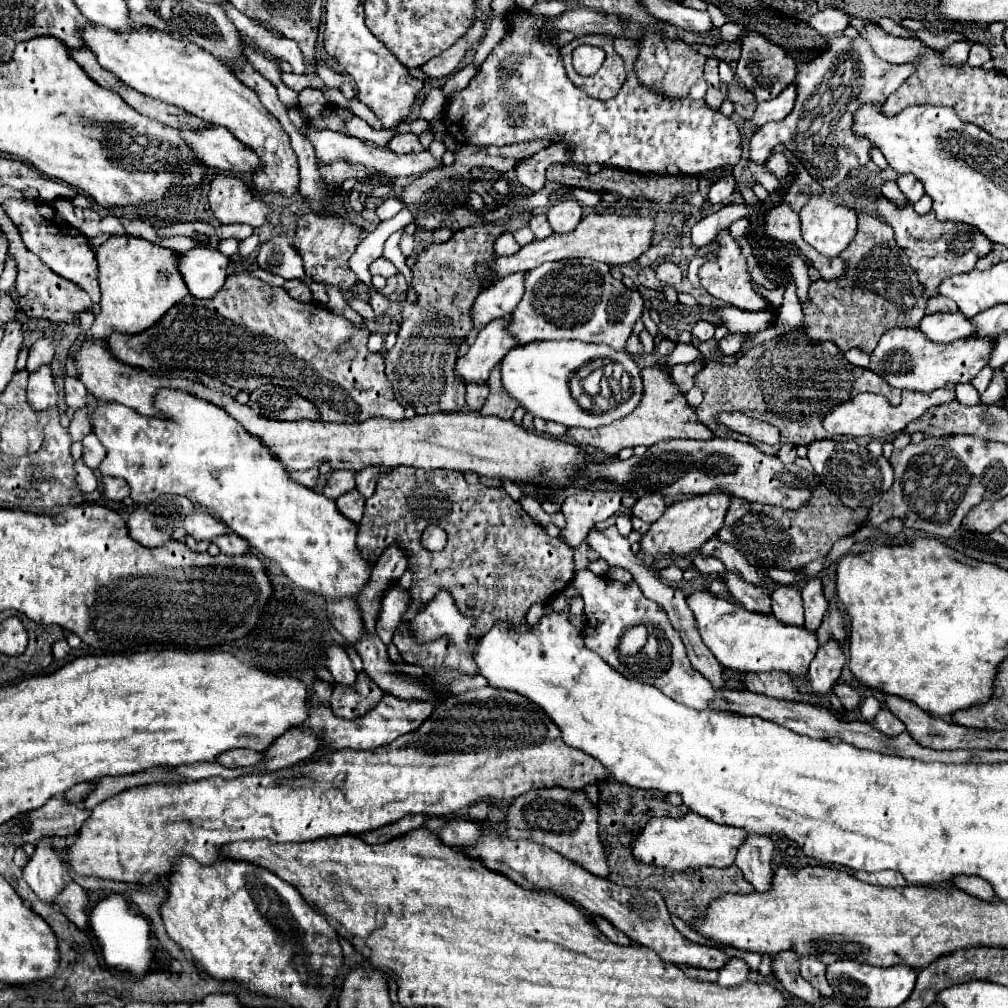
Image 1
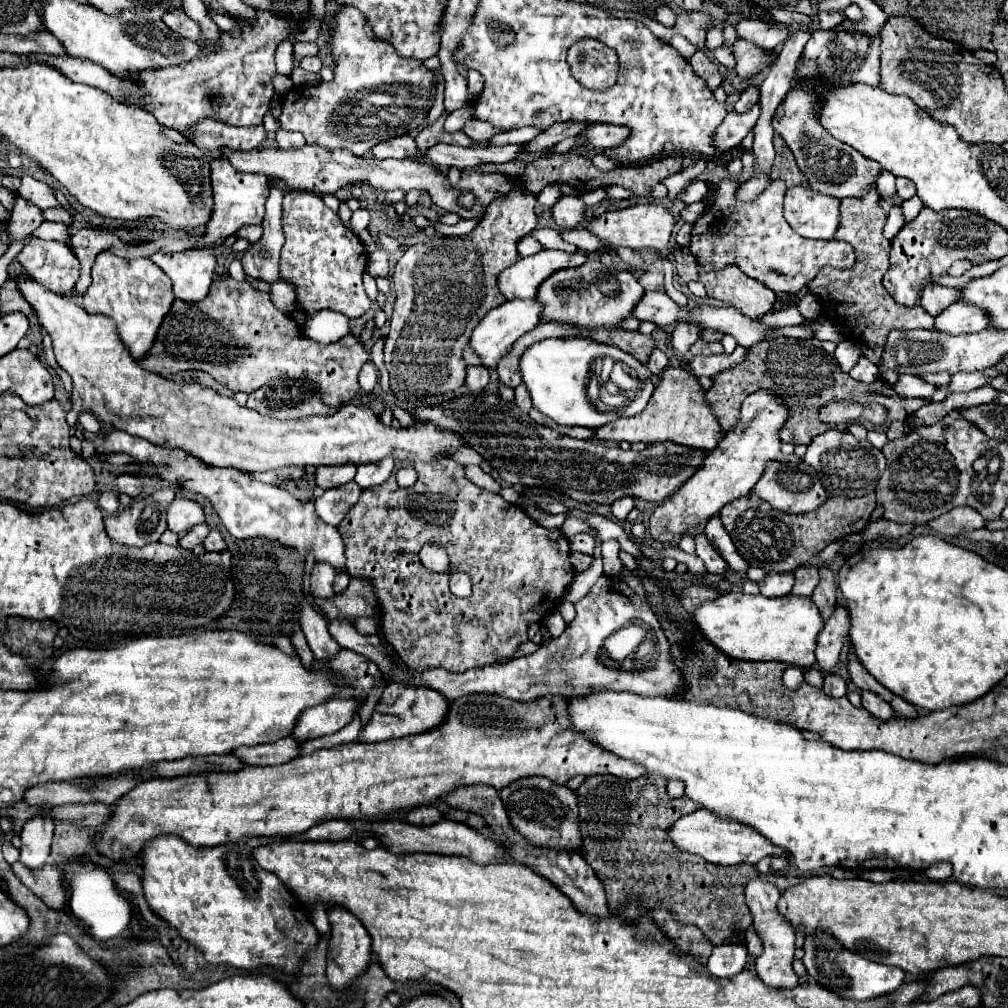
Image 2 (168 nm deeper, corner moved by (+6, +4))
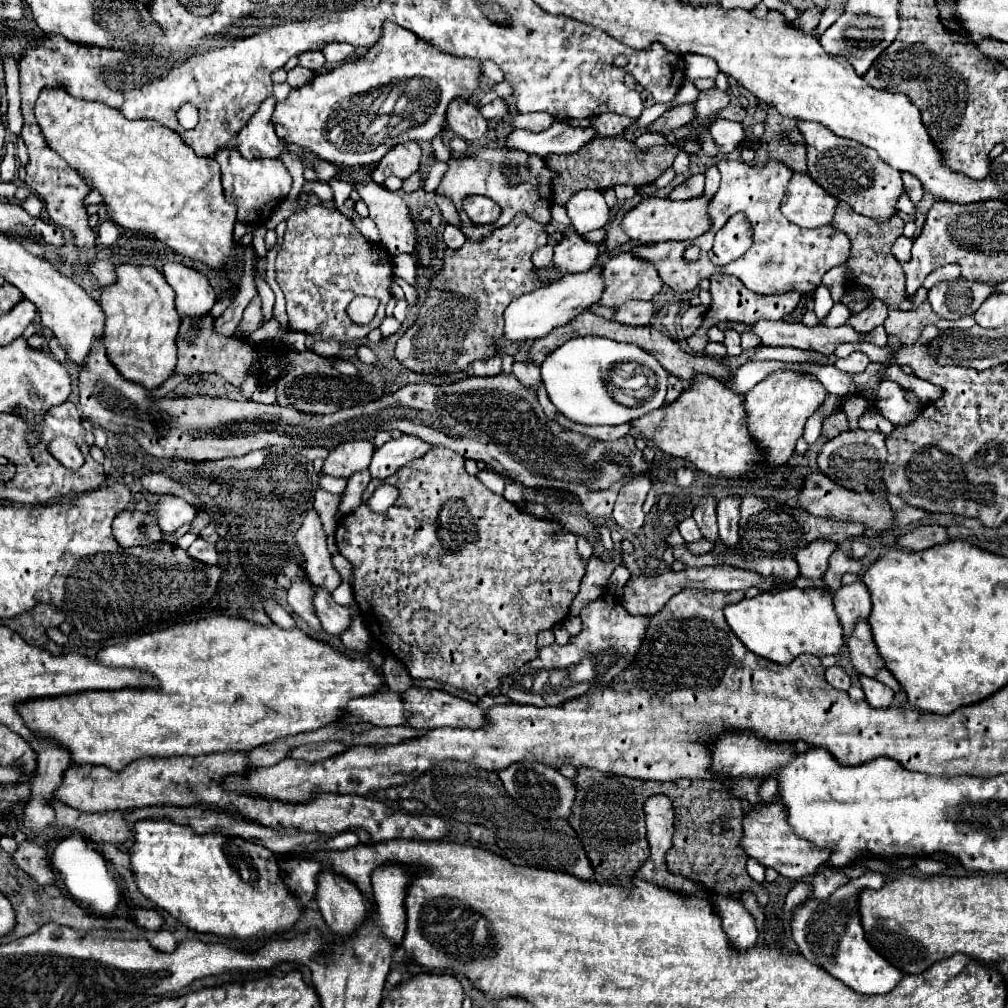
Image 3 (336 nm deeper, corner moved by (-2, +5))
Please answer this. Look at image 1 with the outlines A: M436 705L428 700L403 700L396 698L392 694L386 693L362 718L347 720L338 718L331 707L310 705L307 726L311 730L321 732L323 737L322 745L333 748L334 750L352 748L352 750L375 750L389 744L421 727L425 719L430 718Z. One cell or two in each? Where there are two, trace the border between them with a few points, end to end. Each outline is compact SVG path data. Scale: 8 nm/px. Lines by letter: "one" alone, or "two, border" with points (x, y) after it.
A: one

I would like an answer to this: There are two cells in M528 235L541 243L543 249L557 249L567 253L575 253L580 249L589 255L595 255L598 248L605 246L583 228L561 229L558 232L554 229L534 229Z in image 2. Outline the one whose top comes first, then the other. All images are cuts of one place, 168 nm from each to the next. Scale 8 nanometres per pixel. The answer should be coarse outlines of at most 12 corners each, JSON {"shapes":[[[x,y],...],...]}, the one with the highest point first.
{"shapes":[[[572,228],[559,231],[564,242],[595,255],[604,243],[587,232]],[[534,229],[528,235],[541,243],[543,249],[567,253],[579,250],[564,242],[559,231]]]}

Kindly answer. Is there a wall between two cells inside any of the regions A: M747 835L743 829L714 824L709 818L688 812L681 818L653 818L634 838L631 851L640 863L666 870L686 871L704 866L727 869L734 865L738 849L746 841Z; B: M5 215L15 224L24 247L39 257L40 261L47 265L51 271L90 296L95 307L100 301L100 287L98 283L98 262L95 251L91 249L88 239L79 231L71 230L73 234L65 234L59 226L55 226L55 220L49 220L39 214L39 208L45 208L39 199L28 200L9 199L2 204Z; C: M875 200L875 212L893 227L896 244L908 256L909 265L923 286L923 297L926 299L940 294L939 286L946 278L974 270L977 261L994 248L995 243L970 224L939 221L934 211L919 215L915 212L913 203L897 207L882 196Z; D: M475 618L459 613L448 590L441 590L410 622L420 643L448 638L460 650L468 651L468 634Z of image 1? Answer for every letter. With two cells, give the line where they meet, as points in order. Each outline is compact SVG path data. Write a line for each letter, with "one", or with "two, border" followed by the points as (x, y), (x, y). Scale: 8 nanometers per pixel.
A: one
B: one
C: one
D: one

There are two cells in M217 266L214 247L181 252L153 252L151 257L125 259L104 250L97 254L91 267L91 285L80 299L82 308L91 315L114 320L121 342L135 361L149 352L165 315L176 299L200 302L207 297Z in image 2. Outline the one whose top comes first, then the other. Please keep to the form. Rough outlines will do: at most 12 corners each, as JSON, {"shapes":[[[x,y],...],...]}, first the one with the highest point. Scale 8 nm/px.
{"shapes":[[[214,247],[153,252],[174,298],[200,302],[216,276]],[[104,250],[80,299],[135,361],[176,300],[151,257]]]}

